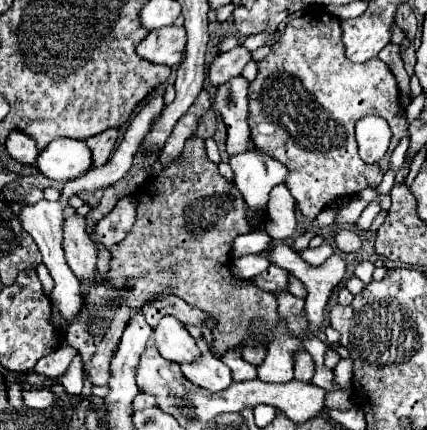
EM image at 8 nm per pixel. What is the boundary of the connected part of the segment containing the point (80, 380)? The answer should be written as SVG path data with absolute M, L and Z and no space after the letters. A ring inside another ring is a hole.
M77 354L70 364L70 368L66 370L64 376L60 376L56 380L58 384L62 384L70 394L78 396L82 392L82 386L84 386L84 376L83 376L83 361L80 354Z

